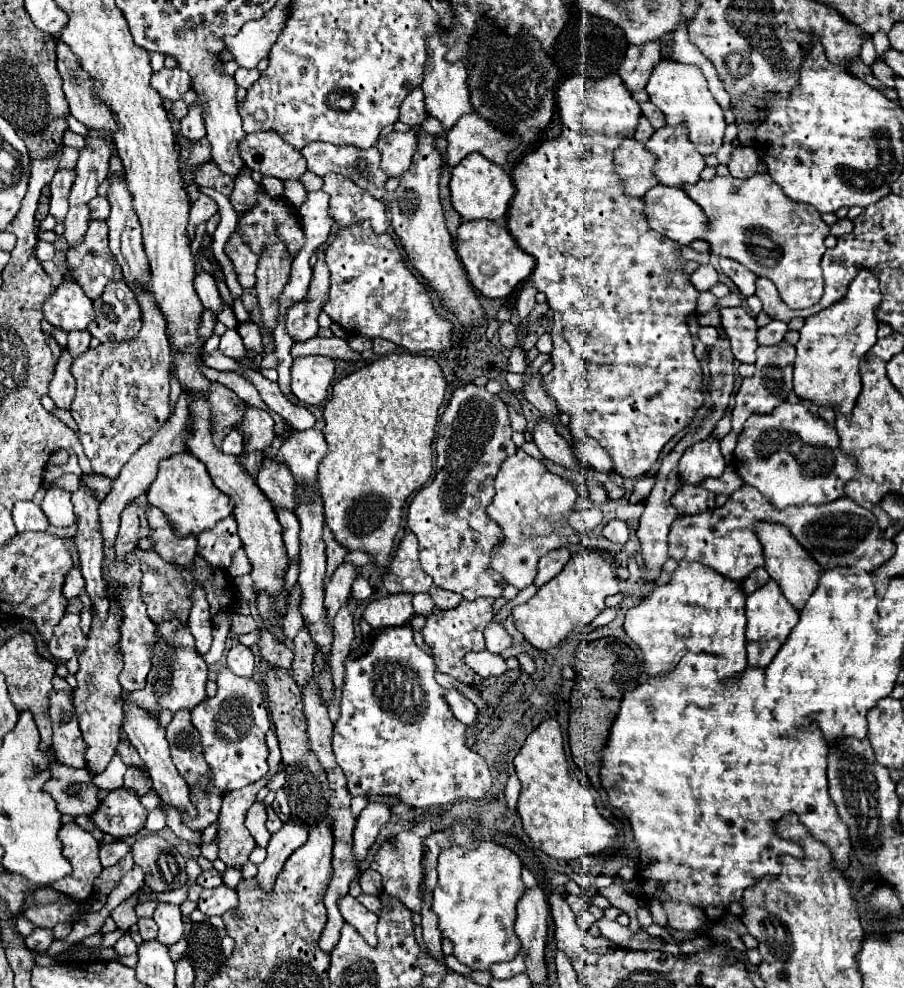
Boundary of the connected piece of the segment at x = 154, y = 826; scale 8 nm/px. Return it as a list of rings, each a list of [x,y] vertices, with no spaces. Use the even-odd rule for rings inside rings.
[[[154,809],[154,811],[150,811],[144,829],[156,833],[156,831],[160,831],[160,829],[164,829],[164,827],[166,827],[166,813],[164,813],[162,809]]]

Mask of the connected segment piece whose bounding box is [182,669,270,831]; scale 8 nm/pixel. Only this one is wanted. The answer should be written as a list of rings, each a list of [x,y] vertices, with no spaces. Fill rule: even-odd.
[[[222,669],[218,675],[218,693],[192,709],[192,725],[200,731],[202,755],[212,771],[212,781],[208,787],[188,785],[190,801],[196,805],[198,815],[188,817],[182,813],[182,821],[192,831],[204,831],[218,819],[222,797],[226,793],[256,783],[268,773],[268,747],[264,735],[270,729],[270,717],[262,685],[254,679],[238,677],[230,669]]]

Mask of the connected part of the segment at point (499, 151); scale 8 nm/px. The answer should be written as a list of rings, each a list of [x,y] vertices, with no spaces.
[[[464,115],[460,121],[448,131],[448,165],[456,167],[466,155],[482,153],[486,159],[506,165],[508,153],[516,149],[516,137],[508,137],[508,133],[500,133],[500,129],[492,127],[482,117]]]

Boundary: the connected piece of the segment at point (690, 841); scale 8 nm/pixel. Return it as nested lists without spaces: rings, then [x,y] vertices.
[[[688,653],[676,667],[676,675],[674,677],[662,677],[662,679],[650,679],[642,685],[638,685],[636,689],[624,693],[620,711],[616,715],[616,721],[612,723],[612,729],[608,733],[608,745],[604,745],[604,753],[602,753],[602,769],[600,769],[600,777],[602,777],[602,787],[608,793],[610,805],[618,807],[624,817],[630,821],[632,825],[632,833],[634,833],[634,841],[638,845],[638,853],[640,853],[640,873],[636,873],[636,877],[640,881],[656,881],[656,883],[666,883],[668,887],[660,887],[660,891],[652,891],[652,895],[644,895],[640,897],[640,907],[636,911],[638,919],[652,919],[648,901],[656,899],[662,903],[662,909],[668,917],[668,927],[674,931],[698,931],[702,927],[706,927],[708,923],[718,921],[718,917],[722,917],[728,909],[730,903],[734,901],[742,901],[742,895],[748,887],[754,887],[762,877],[766,875],[778,875],[780,873],[780,857],[782,855],[792,855],[796,859],[804,857],[804,849],[794,843],[794,841],[784,841],[778,833],[776,833],[776,825],[778,821],[788,815],[788,813],[796,813],[798,821],[802,825],[806,825],[810,829],[810,833],[814,835],[814,839],[822,841],[830,853],[832,853],[832,867],[838,871],[848,871],[850,867],[850,833],[848,833],[848,825],[844,825],[844,821],[840,819],[836,805],[830,799],[828,793],[828,779],[826,779],[826,753],[828,747],[824,747],[824,739],[820,735],[818,729],[804,729],[792,735],[776,735],[778,729],[778,713],[776,713],[776,697],[769,690],[770,699],[764,697],[764,669],[750,669],[746,667],[746,671],[742,673],[742,677],[738,681],[732,679],[718,679],[716,671],[716,657],[708,655],[708,653]]]

